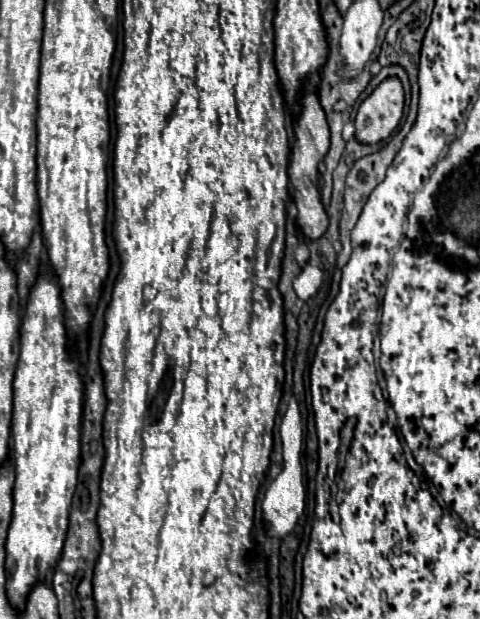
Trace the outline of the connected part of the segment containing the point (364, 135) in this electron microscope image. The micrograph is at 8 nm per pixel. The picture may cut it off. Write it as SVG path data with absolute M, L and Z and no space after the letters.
M396 78L384 80L368 96L354 118L356 140L360 144L378 144L392 136L404 110L404 90Z

